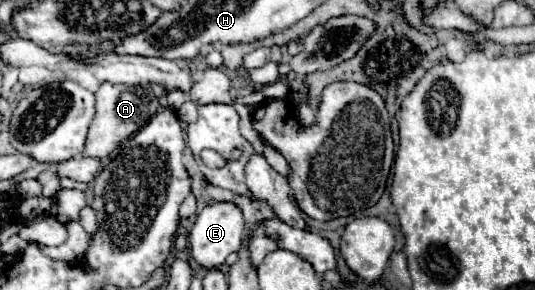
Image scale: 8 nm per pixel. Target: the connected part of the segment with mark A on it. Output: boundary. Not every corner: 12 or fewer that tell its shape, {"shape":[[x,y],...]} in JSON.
{"shape":[[160,86],[96,92],[84,154],[108,158],[158,112]]}

